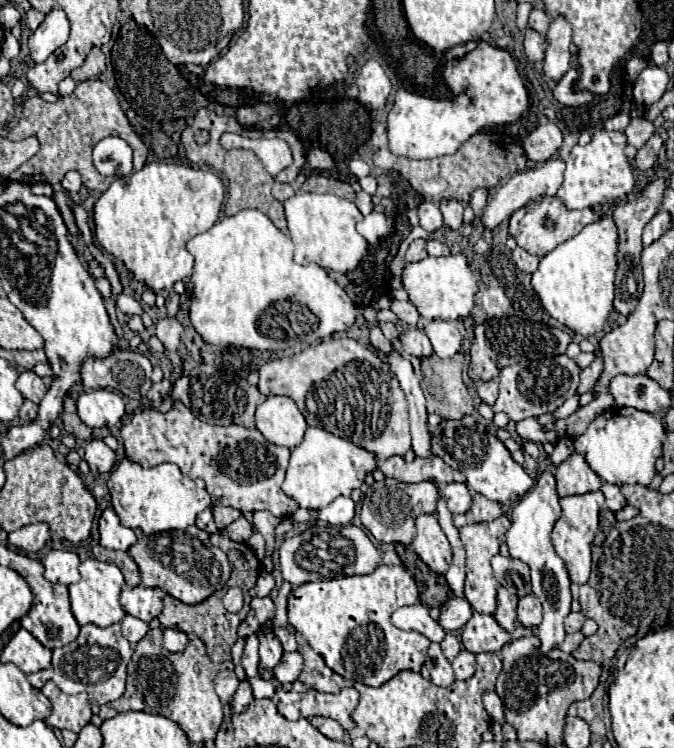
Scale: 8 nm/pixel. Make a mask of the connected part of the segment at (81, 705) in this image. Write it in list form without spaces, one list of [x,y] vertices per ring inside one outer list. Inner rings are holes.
[[[51,680],[41,688],[41,692],[51,700],[51,716],[45,720],[45,724],[59,728],[59,730],[73,730],[79,732],[93,716],[89,698],[85,692],[69,696],[61,692]]]

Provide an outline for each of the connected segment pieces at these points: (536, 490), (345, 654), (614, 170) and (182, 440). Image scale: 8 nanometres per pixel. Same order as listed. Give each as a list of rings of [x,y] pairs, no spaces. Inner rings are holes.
[[[543,472],[537,484],[513,508],[511,528],[507,530],[507,540],[505,540],[511,558],[519,558],[531,568],[533,596],[539,598],[543,606],[543,622],[537,626],[537,634],[535,634],[541,642],[539,652],[549,652],[551,648],[559,646],[565,640],[563,620],[567,618],[571,608],[569,574],[565,570],[565,562],[555,554],[555,548],[551,544],[551,530],[559,520],[559,516],[561,516],[561,506],[555,492],[555,478],[551,472]]]
[[[379,566],[365,576],[343,576],[293,588],[287,616],[295,632],[323,656],[333,672],[345,680],[381,686],[395,674],[403,670],[419,672],[425,664],[431,642],[417,632],[405,632],[391,624],[391,614],[397,608],[417,602],[419,590],[405,566]]]
[[[609,130],[595,132],[593,140],[587,146],[577,144],[567,160],[565,182],[559,188],[557,198],[561,198],[567,208],[581,210],[581,208],[597,208],[603,204],[613,204],[617,198],[629,194],[635,186],[635,178],[623,154],[623,146],[625,146],[625,134]]]
[[[173,402],[173,408],[167,414],[161,414],[159,410],[135,412],[131,422],[123,426],[121,438],[127,456],[143,468],[173,462],[191,480],[203,480],[217,506],[231,506],[245,512],[269,510],[275,516],[289,516],[297,508],[295,500],[281,490],[289,448],[267,442],[257,428],[239,424],[211,426],[201,422],[185,404]]]

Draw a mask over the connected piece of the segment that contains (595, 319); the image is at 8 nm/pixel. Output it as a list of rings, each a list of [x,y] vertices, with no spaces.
[[[603,216],[599,222],[585,226],[577,236],[543,256],[531,286],[551,318],[559,320],[575,334],[591,336],[603,330],[607,316],[613,312],[615,270],[617,226],[613,224],[613,218]]]

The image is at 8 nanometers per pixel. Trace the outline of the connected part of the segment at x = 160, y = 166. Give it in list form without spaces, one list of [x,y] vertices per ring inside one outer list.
[[[166,161],[145,164],[139,172],[117,178],[95,202],[95,238],[103,252],[121,260],[137,282],[161,292],[192,275],[194,259],[185,244],[217,222],[221,204],[223,184],[209,168]]]

